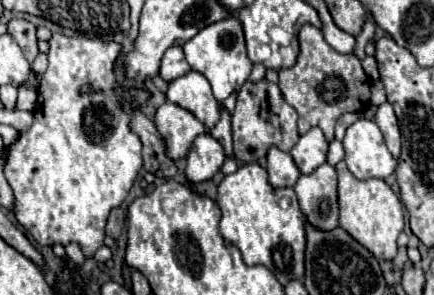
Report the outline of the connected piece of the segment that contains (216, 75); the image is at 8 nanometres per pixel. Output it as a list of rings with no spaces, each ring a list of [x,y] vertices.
[[[234,16],[206,26],[192,40],[188,40],[182,48],[184,48],[184,54],[186,54],[190,68],[202,72],[208,78],[212,92],[214,92],[214,98],[218,102],[224,102],[234,90],[240,90],[242,84],[250,76],[252,62],[248,60],[248,54],[246,54],[242,26],[240,26],[238,18],[234,18]]]

